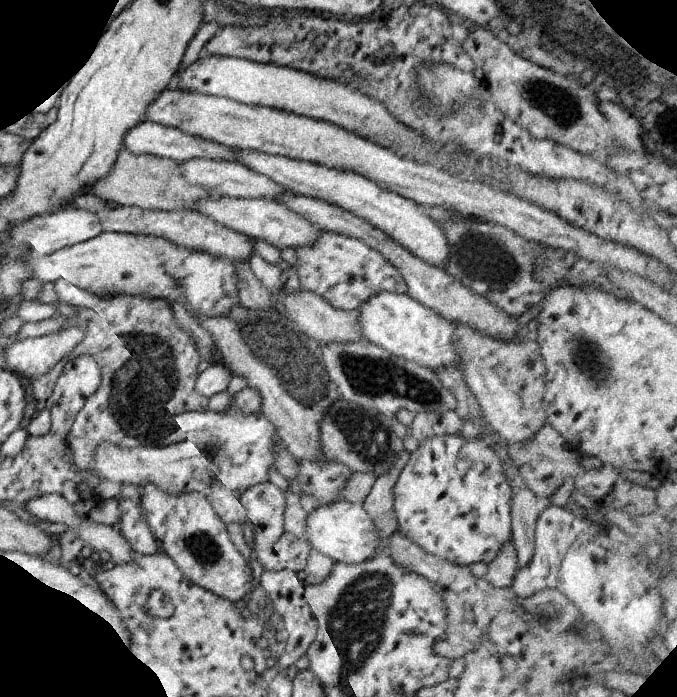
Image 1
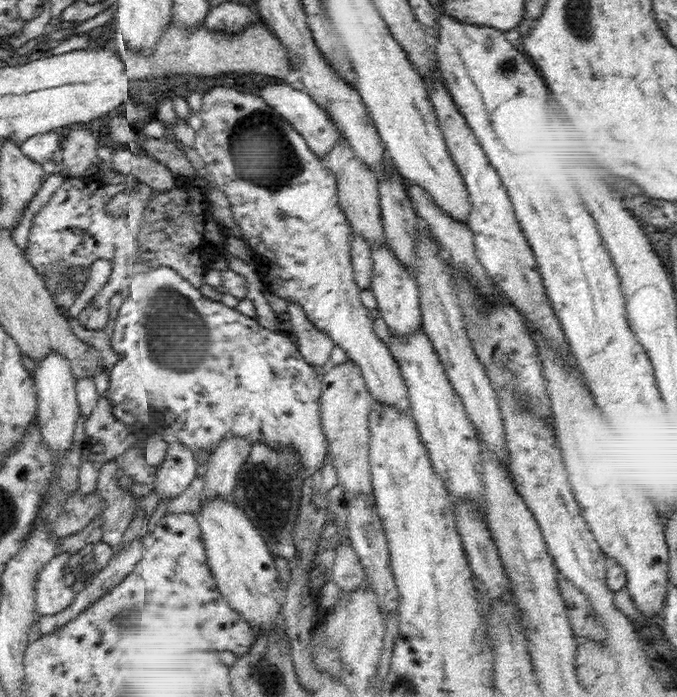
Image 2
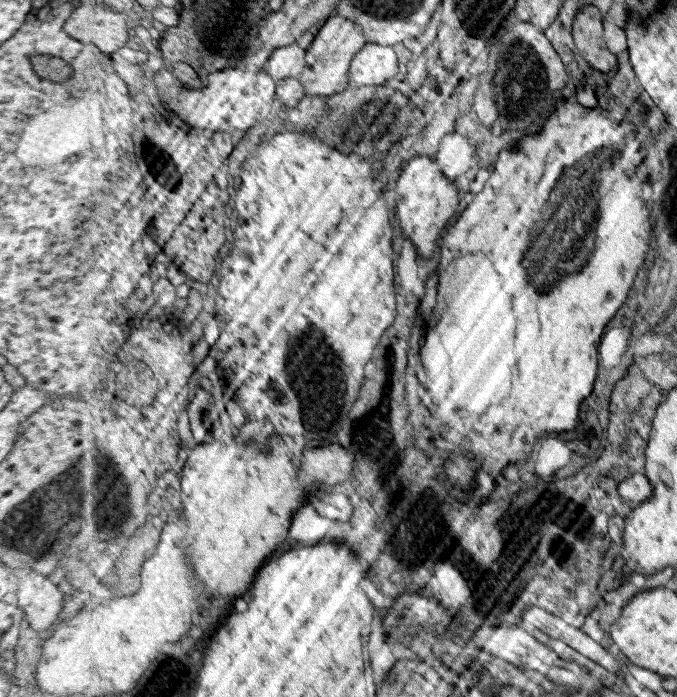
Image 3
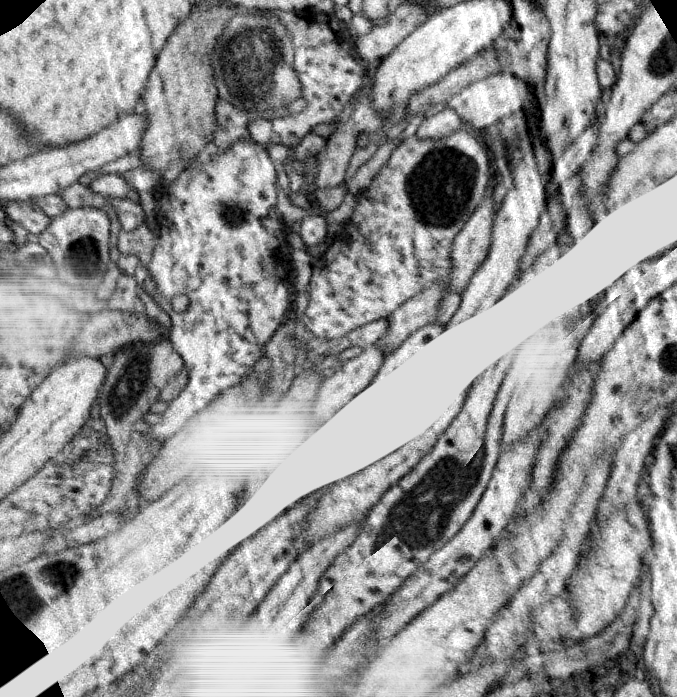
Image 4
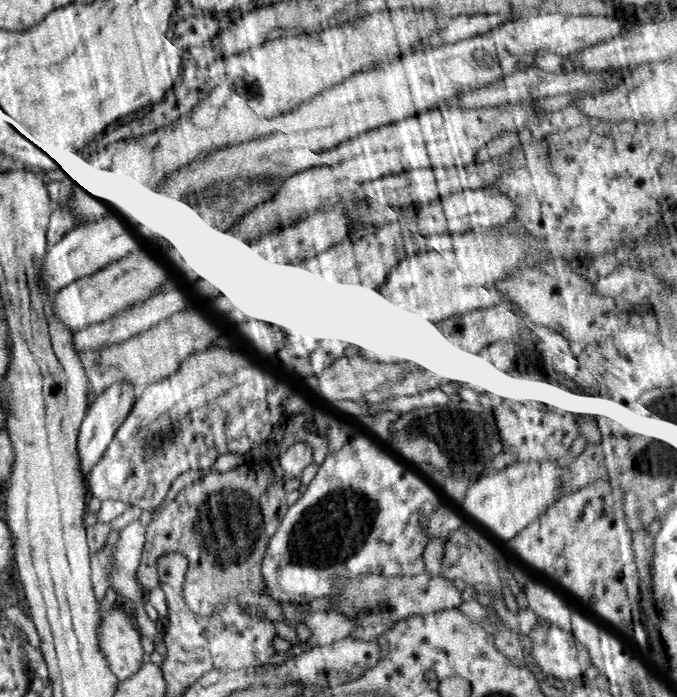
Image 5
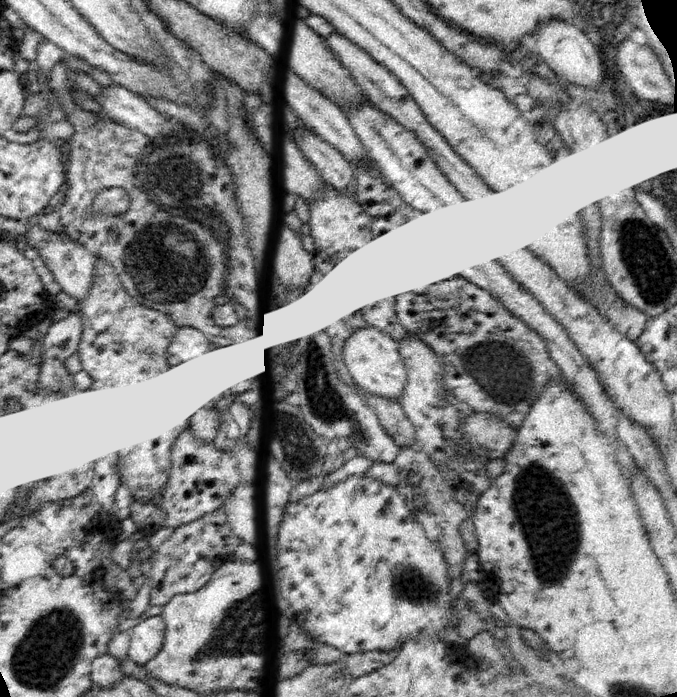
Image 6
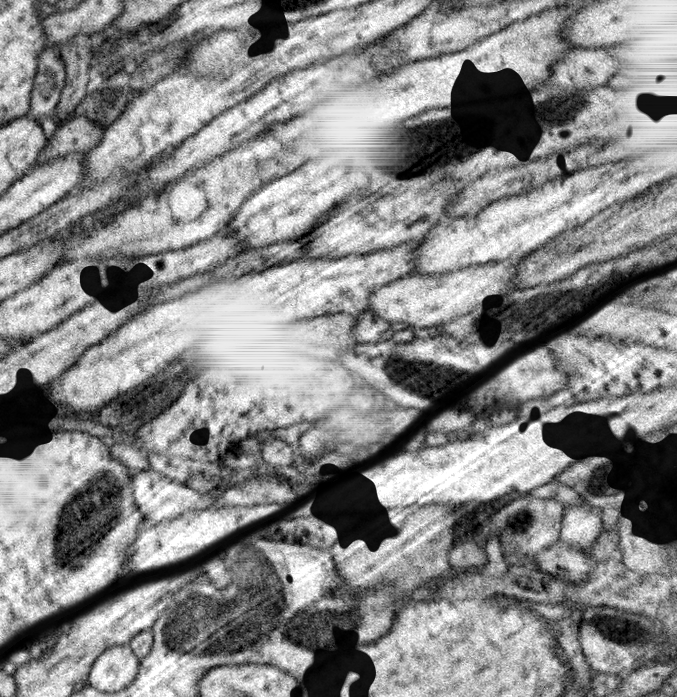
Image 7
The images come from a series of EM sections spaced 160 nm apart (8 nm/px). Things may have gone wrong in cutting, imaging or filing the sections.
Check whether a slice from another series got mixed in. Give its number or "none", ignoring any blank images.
3

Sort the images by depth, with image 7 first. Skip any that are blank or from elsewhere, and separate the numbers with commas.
7, 4, 2, 5, 1, 6

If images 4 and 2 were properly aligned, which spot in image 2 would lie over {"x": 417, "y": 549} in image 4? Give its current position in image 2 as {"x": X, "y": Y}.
{"x": 532, "y": 389}

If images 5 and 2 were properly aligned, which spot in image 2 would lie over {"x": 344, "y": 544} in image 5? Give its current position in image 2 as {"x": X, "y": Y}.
{"x": 157, "y": 335}

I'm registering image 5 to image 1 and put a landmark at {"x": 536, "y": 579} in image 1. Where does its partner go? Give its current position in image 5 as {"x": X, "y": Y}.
{"x": 637, "y": 392}

